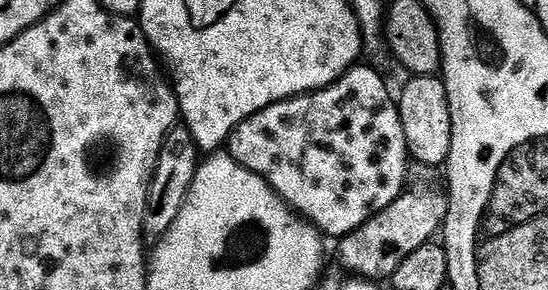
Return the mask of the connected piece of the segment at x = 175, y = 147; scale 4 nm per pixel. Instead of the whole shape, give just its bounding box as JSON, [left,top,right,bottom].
[143,123,201,243]

